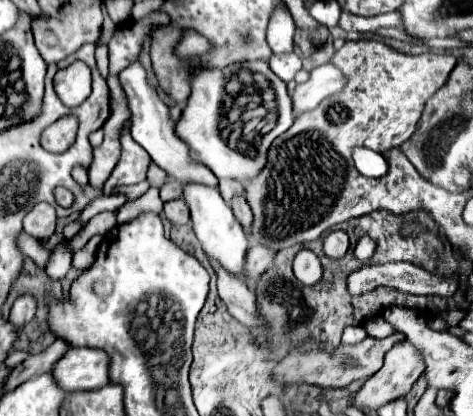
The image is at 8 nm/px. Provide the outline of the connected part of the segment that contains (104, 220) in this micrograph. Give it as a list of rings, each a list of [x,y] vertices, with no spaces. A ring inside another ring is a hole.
[[[98,214],[98,216],[94,216],[72,240],[66,240],[66,244],[70,246],[70,250],[82,250],[84,246],[86,246],[86,242],[92,238],[92,236],[96,236],[96,234],[106,234],[106,232],[110,232],[114,226],[116,226],[118,222],[116,222],[116,214]]]

